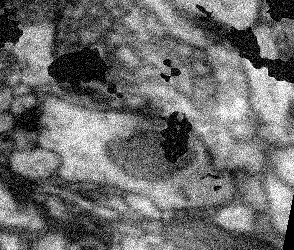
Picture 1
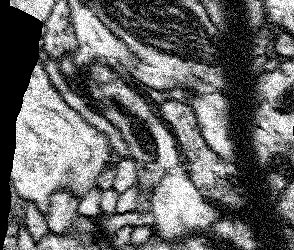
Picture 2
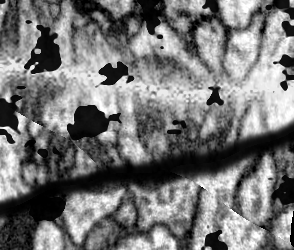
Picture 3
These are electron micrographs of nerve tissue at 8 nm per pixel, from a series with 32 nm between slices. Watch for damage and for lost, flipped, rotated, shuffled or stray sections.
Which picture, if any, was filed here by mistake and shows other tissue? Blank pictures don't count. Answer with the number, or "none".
2

